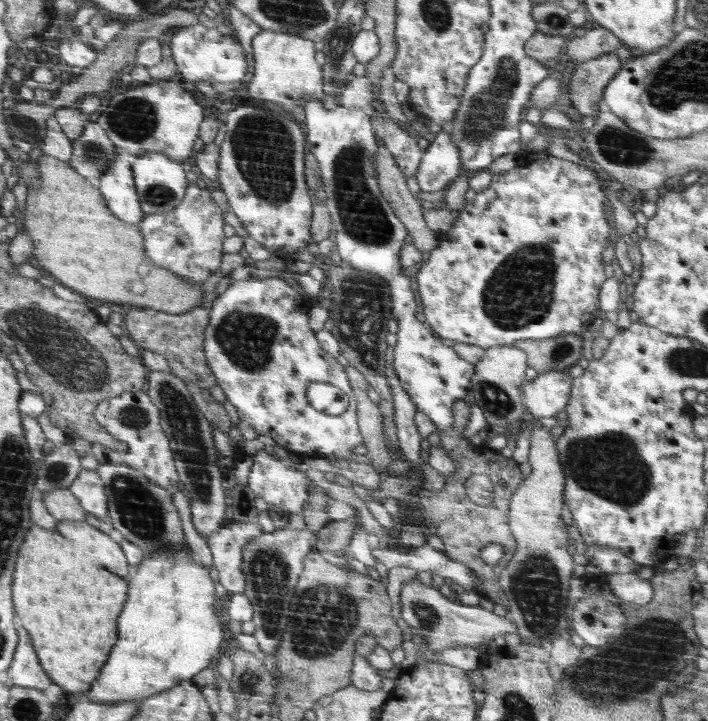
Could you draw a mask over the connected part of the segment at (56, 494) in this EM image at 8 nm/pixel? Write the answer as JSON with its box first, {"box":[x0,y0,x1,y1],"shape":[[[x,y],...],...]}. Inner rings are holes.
{"box":[43,488,89,521],"shape":[[[71,488],[47,492],[43,501],[59,521],[87,521],[89,510],[84,508],[83,503],[80,502],[80,499],[72,492]]]}

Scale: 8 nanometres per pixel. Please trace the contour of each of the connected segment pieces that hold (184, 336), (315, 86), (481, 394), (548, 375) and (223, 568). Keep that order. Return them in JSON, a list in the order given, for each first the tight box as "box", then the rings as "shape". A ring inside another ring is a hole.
[{"box":[122,306,217,389],"shape":[[[201,306],[183,314],[169,314],[143,307],[129,310],[122,327],[138,348],[164,355],[176,377],[184,382],[195,381],[198,387],[210,389],[217,385],[217,381],[208,366],[204,350],[204,332],[208,324],[209,312]]]},{"box":[247,29,326,124],"shape":[[[262,29],[252,40],[254,74],[247,84],[250,100],[280,109],[302,124],[305,121],[303,100],[326,99],[322,72],[325,65],[320,65],[316,58],[316,54],[320,54],[316,42],[316,39],[304,38],[303,35]]]},{"box":[472,345,526,427],"shape":[[[513,345],[496,346],[485,350],[482,357],[475,365],[472,376],[472,394],[475,403],[482,409],[489,427],[510,426],[526,412],[526,406],[522,402],[520,384],[524,382],[526,372],[526,351]]]},{"box":[524,371,572,421],"shape":[[[548,371],[524,384],[530,421],[558,414],[568,404],[572,382],[566,371]]]},{"box":[207,518,264,594],"shape":[[[256,518],[248,521],[231,520],[207,539],[217,582],[230,594],[244,593],[247,589],[247,579],[242,569],[243,554],[251,538],[264,533],[261,527]]]}]

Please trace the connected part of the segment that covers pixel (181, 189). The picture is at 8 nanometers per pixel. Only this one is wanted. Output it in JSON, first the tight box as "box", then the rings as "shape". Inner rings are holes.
{"box":[136,153,186,214],"shape":[[[160,153],[140,155],[136,166],[136,193],[143,214],[167,213],[186,196],[186,176],[182,165]]]}

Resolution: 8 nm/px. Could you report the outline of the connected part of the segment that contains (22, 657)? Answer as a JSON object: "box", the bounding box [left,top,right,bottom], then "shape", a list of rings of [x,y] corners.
{"box":[8,626,55,690],"shape":[[[20,626],[20,638],[22,640],[19,642],[15,661],[8,672],[10,680],[13,685],[25,686],[26,688],[40,690],[50,688],[55,682],[50,678],[50,674],[44,670],[44,666],[40,664],[40,657],[34,648],[34,642],[24,626]]]}

